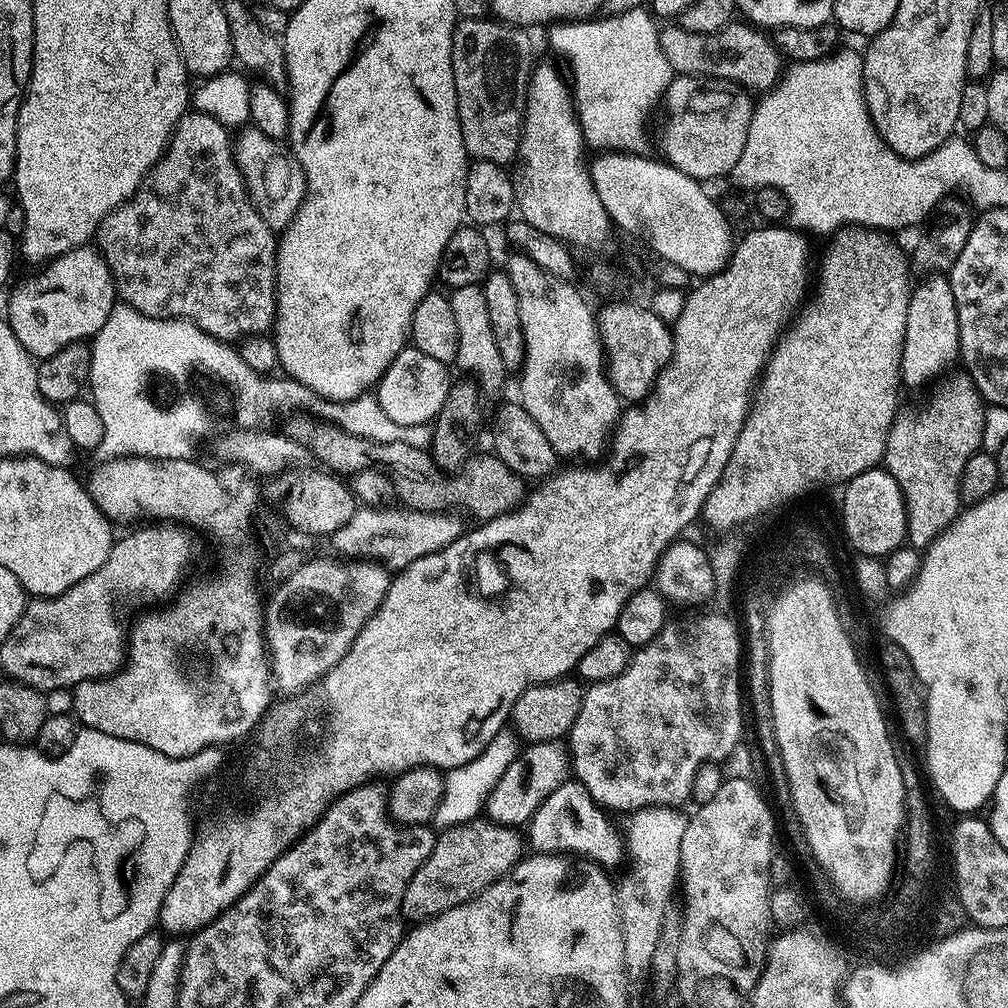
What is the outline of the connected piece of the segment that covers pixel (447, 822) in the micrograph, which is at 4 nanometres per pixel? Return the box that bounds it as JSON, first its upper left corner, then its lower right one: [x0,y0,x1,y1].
[434,730,518,829]

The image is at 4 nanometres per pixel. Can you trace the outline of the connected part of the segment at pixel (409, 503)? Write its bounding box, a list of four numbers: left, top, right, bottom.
[310,433,526,522]

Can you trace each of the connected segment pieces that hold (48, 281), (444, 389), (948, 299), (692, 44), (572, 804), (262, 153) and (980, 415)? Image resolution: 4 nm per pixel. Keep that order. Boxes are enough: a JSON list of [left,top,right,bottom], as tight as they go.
[[6,246,118,358],[375,346,448,426],[900,274,960,389],[660,22,786,94],[526,778,626,869],[234,126,308,234],[883,374,986,550]]

